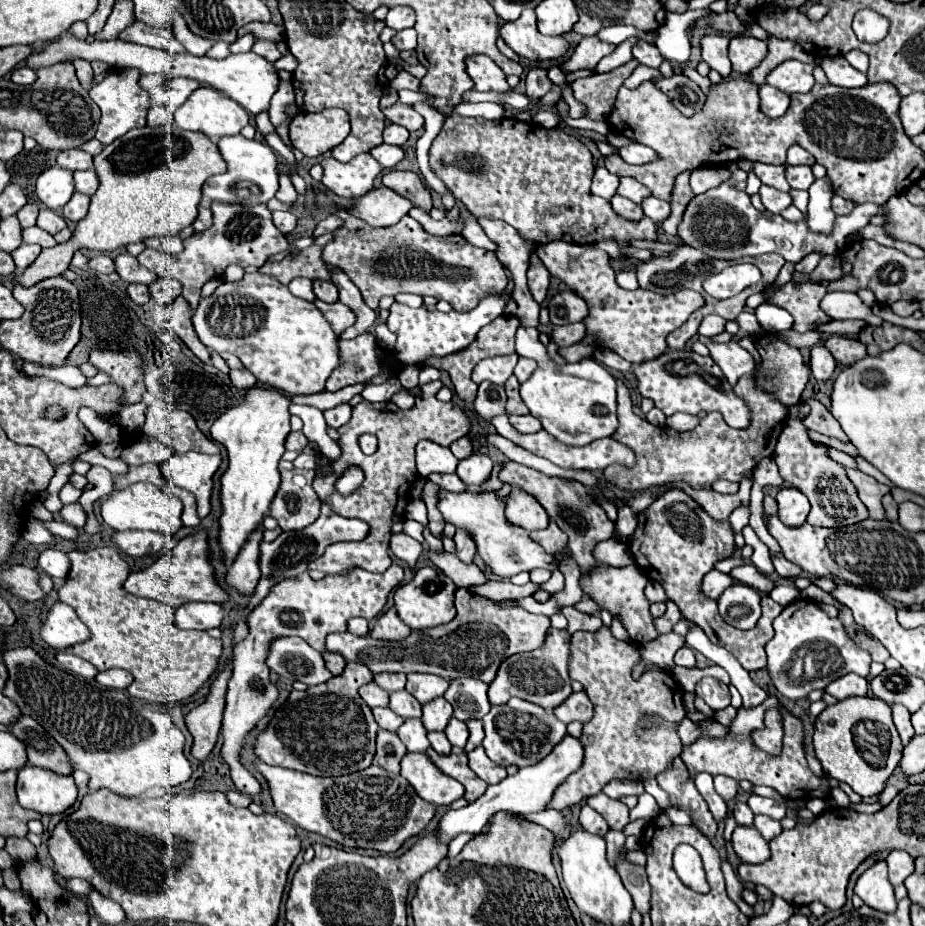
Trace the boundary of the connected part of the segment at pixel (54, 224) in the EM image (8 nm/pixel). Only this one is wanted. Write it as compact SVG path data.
M40 208L40 214L38 214L38 226L42 230L46 230L48 234L56 234L58 230L62 230L66 226L66 222L62 220L62 216L54 210L48 210L48 208Z

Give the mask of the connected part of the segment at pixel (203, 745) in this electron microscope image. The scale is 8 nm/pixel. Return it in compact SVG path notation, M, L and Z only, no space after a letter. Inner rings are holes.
M232 658L224 664L224 670L214 676L204 704L192 708L184 718L186 728L190 730L190 734L194 738L190 752L200 762L204 762L208 758L208 754L212 752L212 748L218 740L222 710L224 710L224 696L226 696L230 676L232 676Z

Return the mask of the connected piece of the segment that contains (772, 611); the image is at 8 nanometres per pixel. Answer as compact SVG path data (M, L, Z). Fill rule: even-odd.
M670 490L670 496L664 502L664 506L662 504L656 506L654 502L650 508L640 512L638 524L640 526L634 532L634 542L630 544L630 548L638 552L636 554L638 562L644 560L660 574L660 584L664 586L668 598L678 604L684 618L696 622L714 644L724 646L728 652L732 652L744 670L752 672L764 668L766 666L764 646L774 636L772 620L782 612L782 606L768 596L762 597L762 614L758 624L752 630L738 630L722 620L716 608L716 600L710 600L702 596L702 592L698 592L698 580L702 580L702 576L712 570L714 562L732 556L736 548L734 534L730 532L730 524L718 522L714 518L710 520L710 516L702 510L702 506L680 490ZM652 524L664 524L664 526L652 526Z

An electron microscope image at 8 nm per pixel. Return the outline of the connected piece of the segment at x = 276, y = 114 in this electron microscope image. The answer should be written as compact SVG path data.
M280 80L280 84L282 86L278 88L278 92L272 97L268 111L274 126L280 126L284 122L288 124L291 122L290 116L286 114L286 110L288 110L288 106L295 103L296 97L291 81Z

